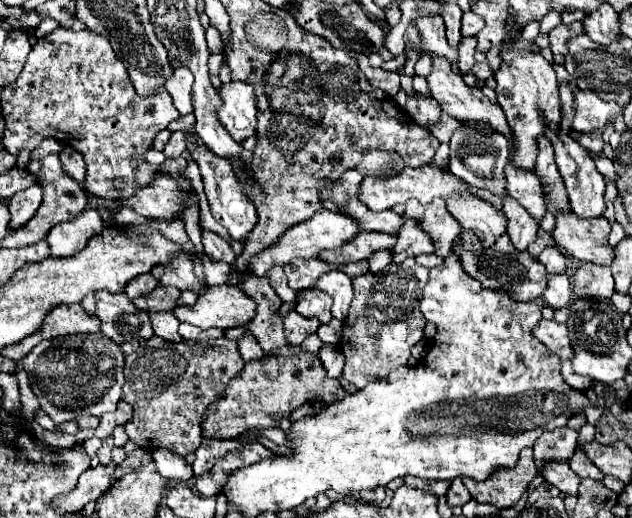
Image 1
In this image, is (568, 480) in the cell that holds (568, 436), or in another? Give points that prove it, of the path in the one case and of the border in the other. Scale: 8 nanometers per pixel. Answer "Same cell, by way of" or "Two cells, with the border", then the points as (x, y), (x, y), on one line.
Two cells, with the border (542, 475), (542, 472), (544, 471), (544, 466), (546, 464), (549, 464), (550, 462), (558, 461), (568, 463)

